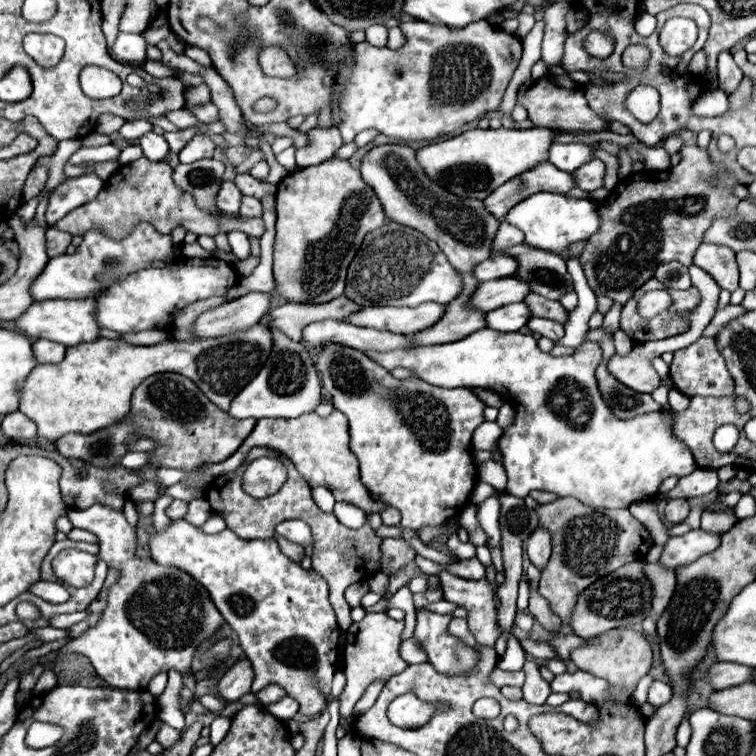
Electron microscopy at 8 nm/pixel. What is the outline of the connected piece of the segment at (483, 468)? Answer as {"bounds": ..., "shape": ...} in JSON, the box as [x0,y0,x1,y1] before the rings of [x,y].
{"bounds":[478,459,506,491],"shape":[[[492,459],[478,465],[478,477],[480,477],[480,481],[494,485],[498,491],[502,491],[506,487],[506,471],[500,463],[496,463]]]}

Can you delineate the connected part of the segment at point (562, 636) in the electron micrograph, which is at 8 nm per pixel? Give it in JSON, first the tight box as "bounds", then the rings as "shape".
{"bounds":[548,633,584,659],"shape":[[[552,633],[548,645],[560,655],[560,659],[568,659],[570,651],[580,647],[580,643],[584,643],[584,639],[572,635],[572,633]]]}

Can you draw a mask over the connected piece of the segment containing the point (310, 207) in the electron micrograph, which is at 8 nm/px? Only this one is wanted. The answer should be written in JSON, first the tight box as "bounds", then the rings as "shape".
{"bounds":[274,159,386,305],"shape":[[[330,159],[314,167],[298,169],[278,183],[276,191],[276,239],[274,239],[274,295],[284,297],[290,303],[320,305],[328,303],[344,293],[346,269],[362,245],[366,233],[382,227],[386,215],[382,211],[376,193],[362,181],[360,171],[354,169],[348,161]]]}

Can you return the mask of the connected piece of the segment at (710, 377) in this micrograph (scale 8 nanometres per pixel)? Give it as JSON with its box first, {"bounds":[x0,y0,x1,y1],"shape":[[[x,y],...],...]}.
{"bounds":[670,337,736,399],"shape":[[[700,337],[690,347],[676,351],[674,361],[670,365],[670,377],[674,381],[674,387],[688,397],[702,395],[702,397],[732,397],[732,399],[736,399],[734,379],[726,369],[724,357],[716,349],[714,337],[708,337],[708,339]]]}

